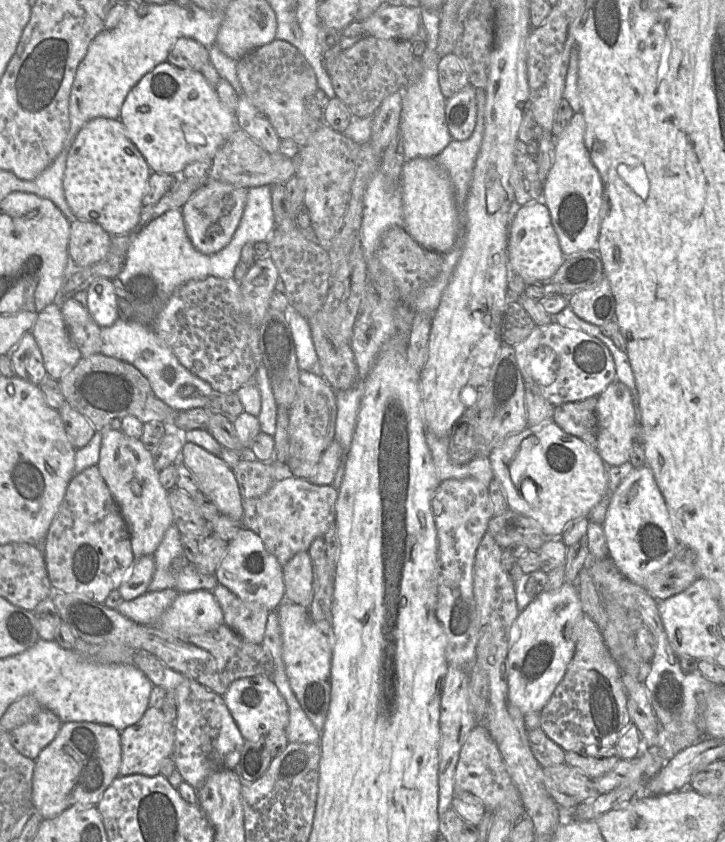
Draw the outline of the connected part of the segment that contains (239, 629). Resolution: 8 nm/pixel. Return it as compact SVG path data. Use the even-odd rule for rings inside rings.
M217 584L212 594L223 611L224 623L246 640L262 644L269 611L258 603L243 601L222 584Z

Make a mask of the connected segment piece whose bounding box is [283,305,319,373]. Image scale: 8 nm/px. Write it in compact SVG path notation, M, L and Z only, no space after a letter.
M288 305L283 314L291 329L299 368L301 371L319 373L318 357L308 320L291 305Z

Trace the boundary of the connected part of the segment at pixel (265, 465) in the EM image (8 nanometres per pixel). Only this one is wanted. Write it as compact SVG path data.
M241 459L232 470L243 499L263 495L276 482L274 462Z

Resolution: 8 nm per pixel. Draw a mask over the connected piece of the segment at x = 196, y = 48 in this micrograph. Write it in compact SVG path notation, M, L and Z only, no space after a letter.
M181 37L178 38L172 46L168 54L167 61L169 61L174 66L182 69L201 72L202 67L206 63L210 62L209 48L205 47L204 45L200 44L198 41L192 38Z

